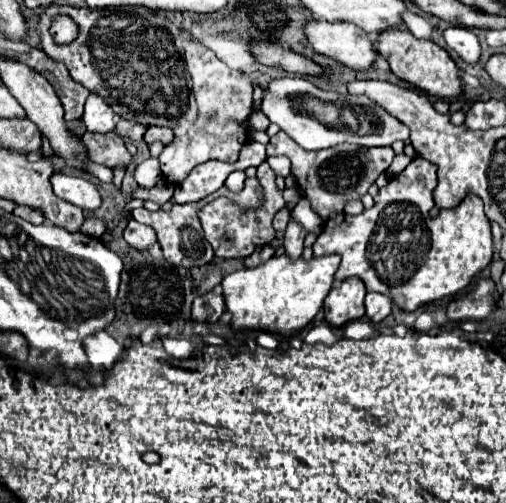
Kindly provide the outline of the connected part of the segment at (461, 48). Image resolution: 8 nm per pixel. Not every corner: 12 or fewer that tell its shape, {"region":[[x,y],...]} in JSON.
{"region":[[451,26],[445,42],[465,62],[481,56],[479,38],[473,30]]}

